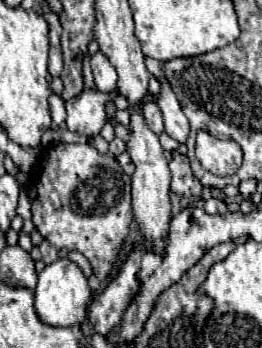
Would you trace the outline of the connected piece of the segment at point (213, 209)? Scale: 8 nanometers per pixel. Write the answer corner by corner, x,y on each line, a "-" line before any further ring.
215,197
207,199
205,205
203,205
203,209
205,209
209,215
225,215
225,213
227,213
227,205
225,205
223,201
215,199

